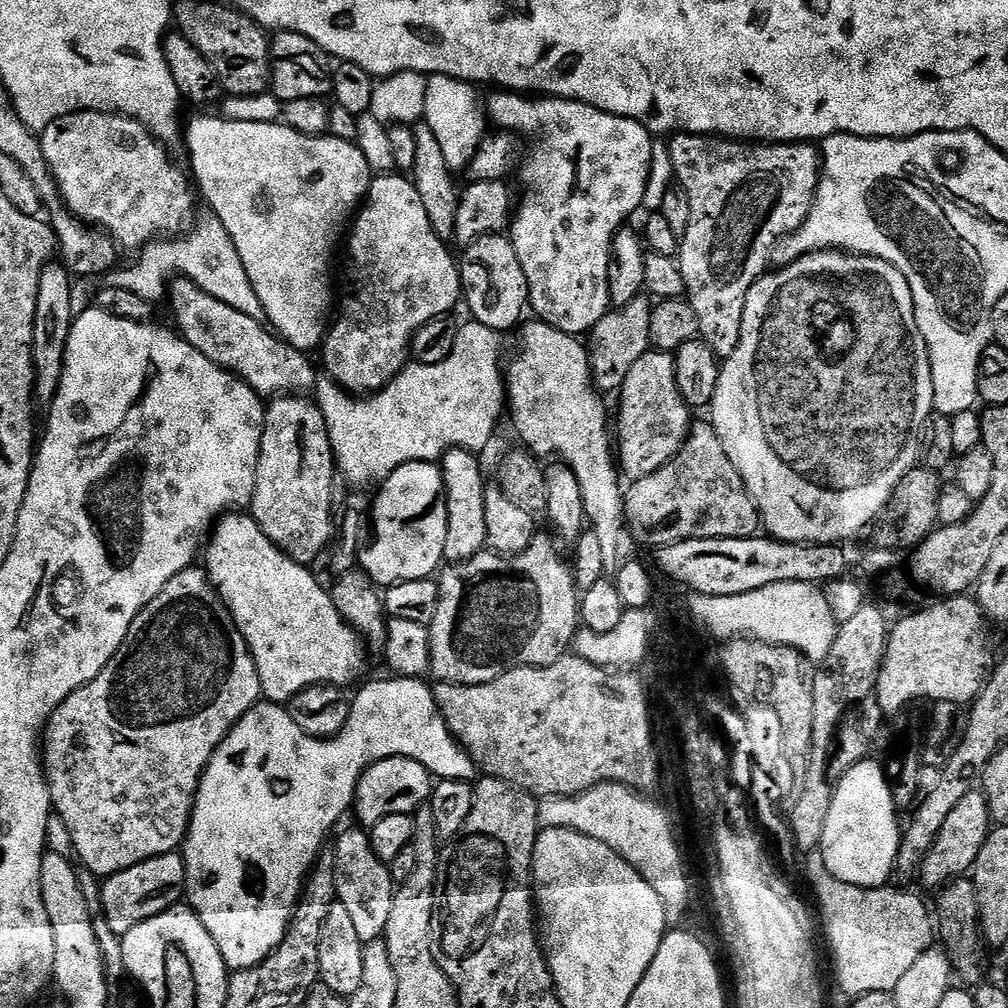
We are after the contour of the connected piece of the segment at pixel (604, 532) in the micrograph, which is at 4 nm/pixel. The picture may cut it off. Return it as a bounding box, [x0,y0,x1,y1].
[506,321,637,576]

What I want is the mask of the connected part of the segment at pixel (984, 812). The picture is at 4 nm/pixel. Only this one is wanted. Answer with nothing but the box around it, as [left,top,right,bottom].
[918,791,993,890]

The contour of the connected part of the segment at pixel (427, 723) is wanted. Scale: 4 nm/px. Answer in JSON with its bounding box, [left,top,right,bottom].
[182,676,478,970]

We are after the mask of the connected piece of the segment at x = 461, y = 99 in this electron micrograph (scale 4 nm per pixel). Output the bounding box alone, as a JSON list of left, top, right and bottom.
[422,76,486,170]

